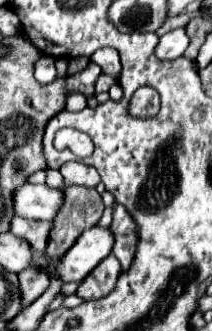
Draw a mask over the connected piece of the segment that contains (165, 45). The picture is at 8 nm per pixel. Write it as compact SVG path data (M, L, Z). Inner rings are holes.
M177 28L177 30L171 30L165 36L161 36L161 42L157 44L155 54L163 60L179 58L187 50L187 46L189 46L189 36L187 36L185 28Z

